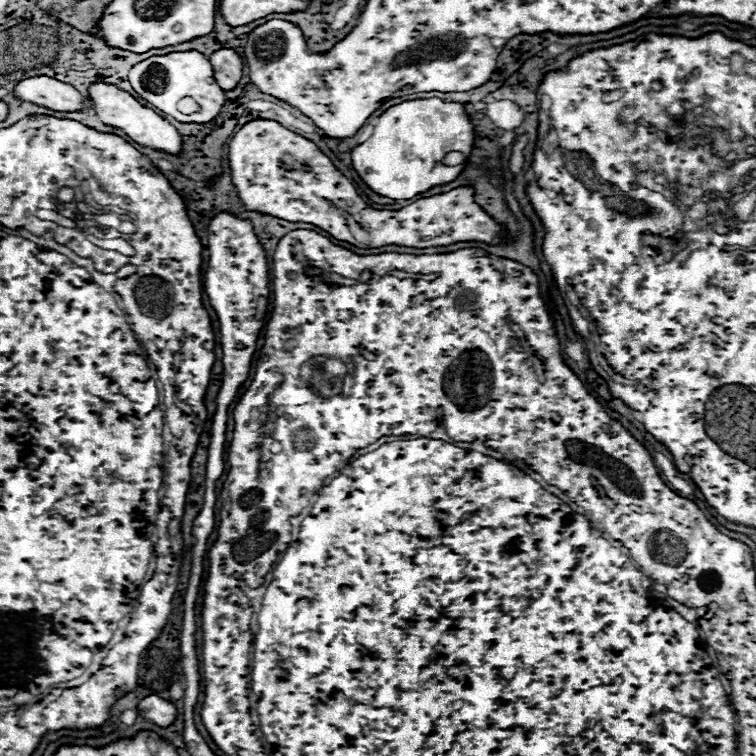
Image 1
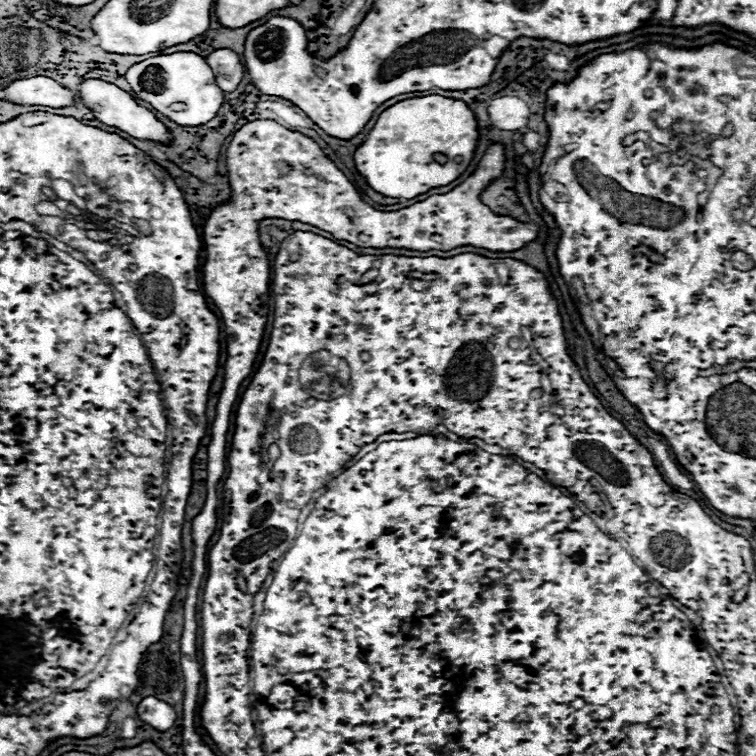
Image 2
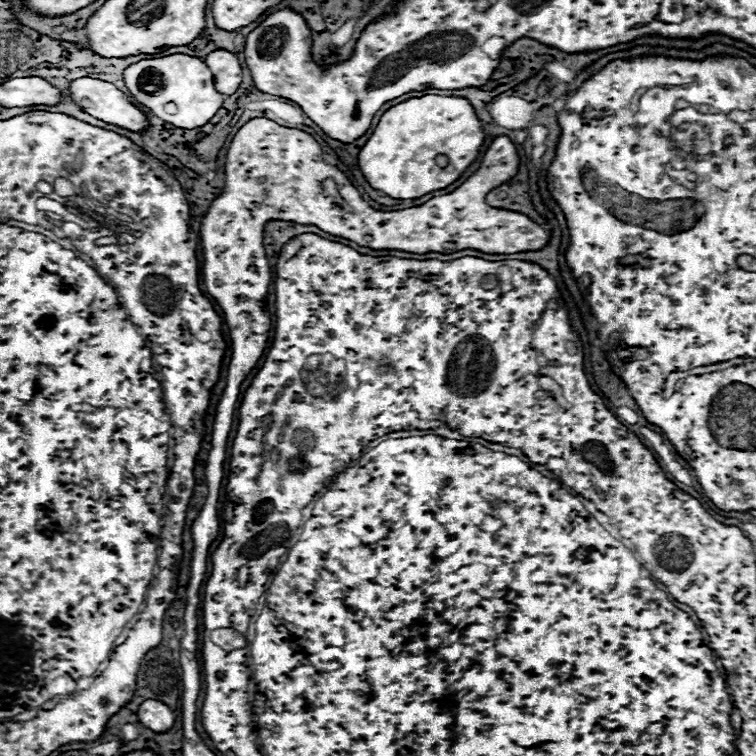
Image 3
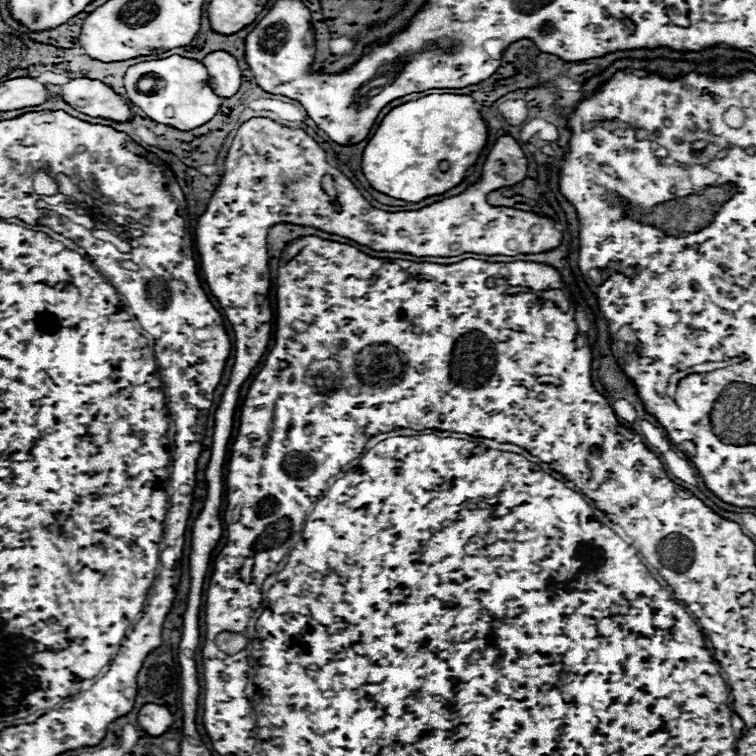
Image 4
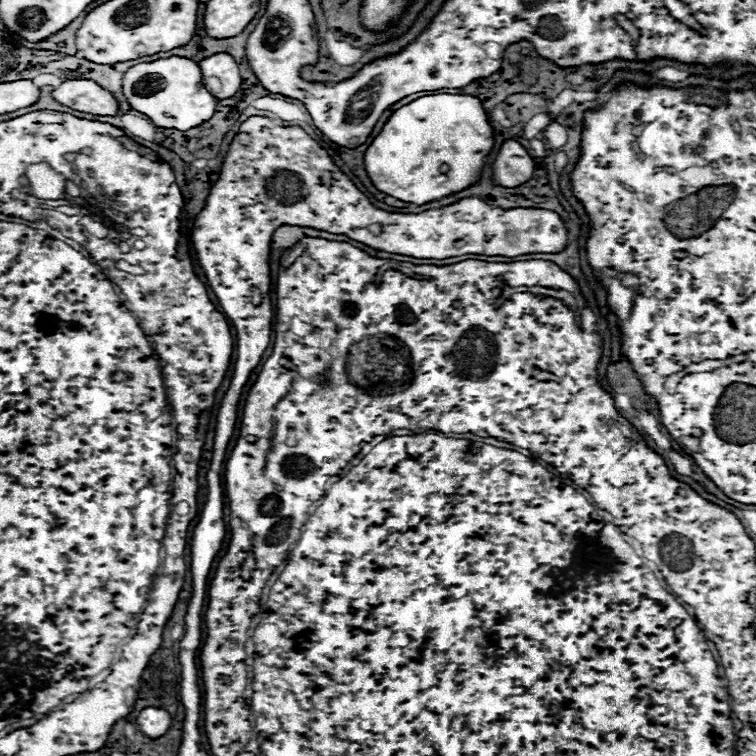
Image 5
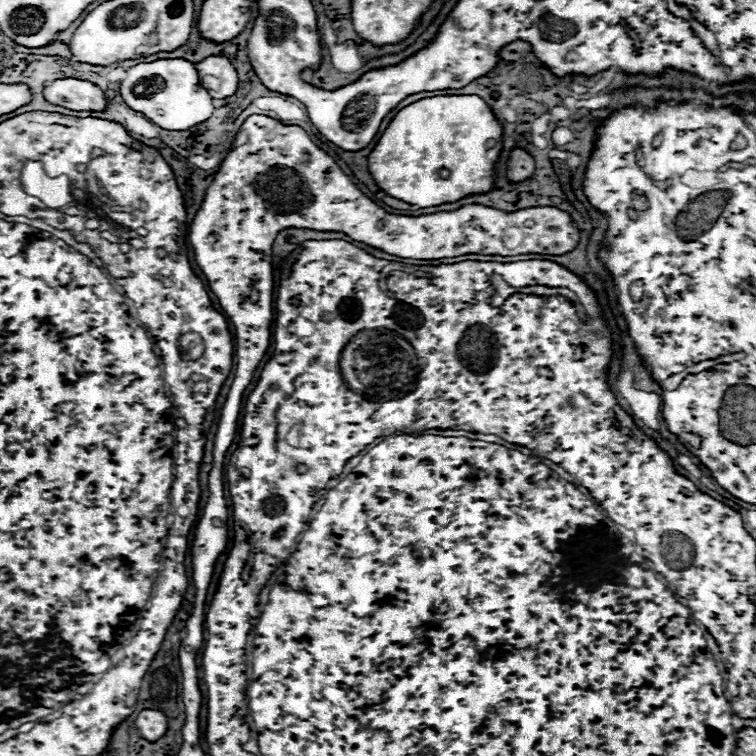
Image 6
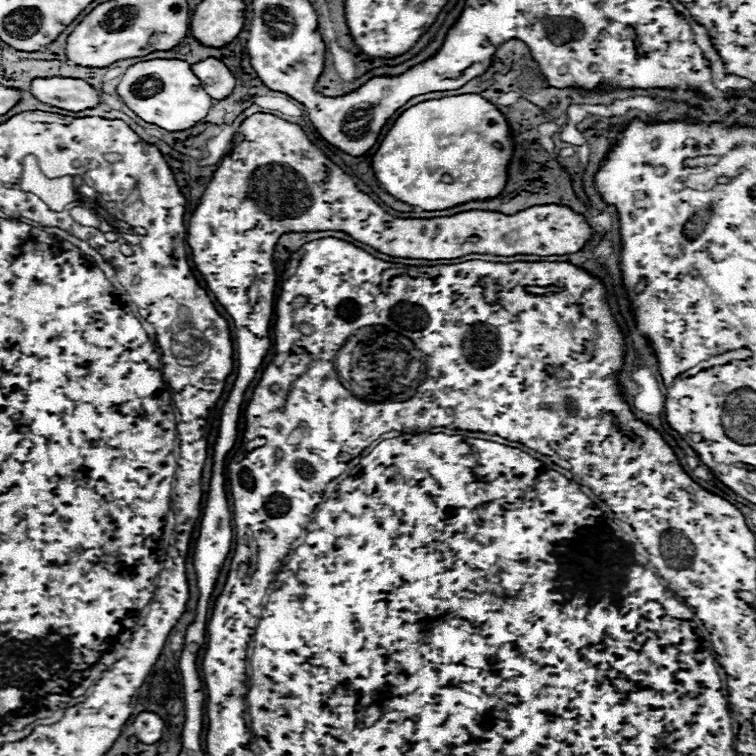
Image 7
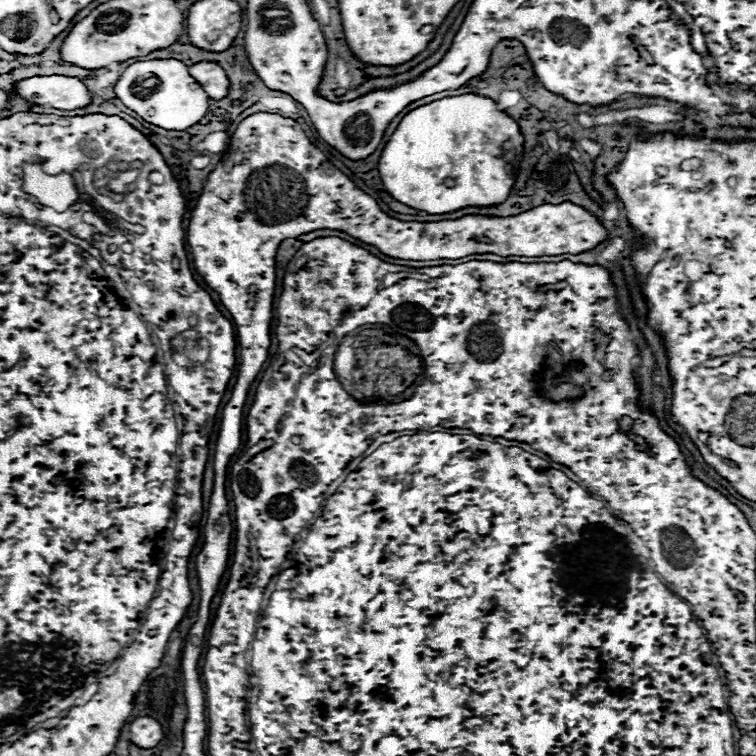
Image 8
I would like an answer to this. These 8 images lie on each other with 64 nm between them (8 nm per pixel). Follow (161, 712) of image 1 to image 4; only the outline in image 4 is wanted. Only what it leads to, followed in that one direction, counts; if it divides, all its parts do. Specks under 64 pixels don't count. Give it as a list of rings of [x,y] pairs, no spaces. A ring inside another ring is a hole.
[[[144,704],[138,712],[138,726],[150,734],[150,736],[160,736],[172,726],[174,718],[166,706],[158,704]]]

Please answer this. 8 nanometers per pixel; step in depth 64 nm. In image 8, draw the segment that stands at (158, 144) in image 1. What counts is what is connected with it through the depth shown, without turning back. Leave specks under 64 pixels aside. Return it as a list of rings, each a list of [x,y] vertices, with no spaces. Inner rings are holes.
[[[32,76],[20,80],[14,94],[22,96],[28,104],[50,106],[56,110],[76,110],[92,102],[90,90],[70,76]]]

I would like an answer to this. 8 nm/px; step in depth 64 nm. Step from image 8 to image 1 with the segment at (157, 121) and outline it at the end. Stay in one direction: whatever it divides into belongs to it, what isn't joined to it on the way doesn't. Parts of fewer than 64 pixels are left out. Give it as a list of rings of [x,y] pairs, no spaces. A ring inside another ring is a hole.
[[[196,50],[172,52],[172,54],[164,54],[164,56],[150,56],[144,62],[138,62],[136,66],[132,66],[132,70],[128,72],[128,82],[138,92],[138,96],[142,96],[154,108],[158,108],[164,114],[170,114],[178,122],[186,122],[186,124],[188,122],[194,122],[194,124],[210,122],[214,116],[218,116],[220,108],[226,102],[224,90],[214,80],[214,72],[212,72],[208,58]],[[186,96],[190,96],[198,102],[198,106],[200,106],[198,112],[180,114],[176,110],[176,102]]]

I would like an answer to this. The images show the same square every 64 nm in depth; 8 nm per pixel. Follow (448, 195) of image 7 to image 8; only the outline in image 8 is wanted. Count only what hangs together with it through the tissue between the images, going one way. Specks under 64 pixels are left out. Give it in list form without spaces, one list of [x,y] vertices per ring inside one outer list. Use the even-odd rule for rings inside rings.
[[[462,94],[430,102],[406,114],[404,120],[398,124],[396,132],[390,136],[386,148],[382,150],[378,172],[384,182],[384,188],[398,202],[416,210],[424,210],[428,214],[446,214],[468,206],[498,206],[500,202],[506,202],[516,182],[514,168],[516,162],[522,160],[522,152],[524,136],[514,118],[502,112],[492,98],[478,94]],[[446,178],[452,178],[456,186],[444,186]]]

